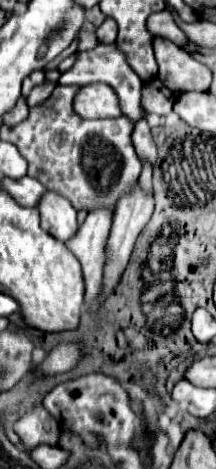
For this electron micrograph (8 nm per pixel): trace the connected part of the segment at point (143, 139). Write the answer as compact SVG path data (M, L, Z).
M139 119L135 123L135 131L133 131L133 145L135 145L135 151L139 155L139 159L149 159L151 163L155 163L157 159L157 149L155 149L155 143L151 139L151 131L149 131L149 125L145 119Z

